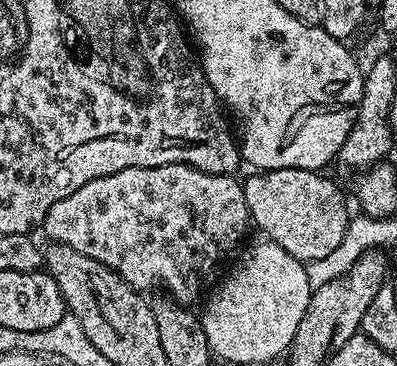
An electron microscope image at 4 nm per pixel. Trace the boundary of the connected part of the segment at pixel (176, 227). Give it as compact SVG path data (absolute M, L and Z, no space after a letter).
M166 164L165 166L153 166L152 168L126 168L117 174L102 176L96 180L85 182L81 190L73 190L69 198L61 198L61 202L53 202L49 206L49 214L43 219L42 231L47 231L48 241L73 246L77 254L85 254L113 270L129 286L140 290L155 288L160 284L164 288L166 295L177 304L184 306L194 305L194 300L198 298L199 291L203 288L203 283L207 280L207 275L233 251L242 240L247 228L250 227L250 216L248 214L248 203L245 202L245 194L242 183L234 175L218 176L202 172L196 168L190 168L188 164Z

